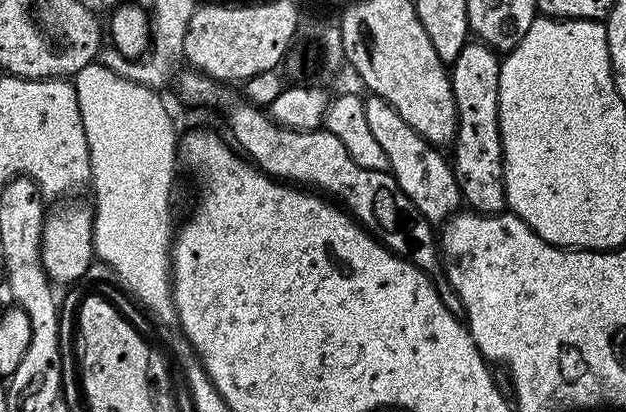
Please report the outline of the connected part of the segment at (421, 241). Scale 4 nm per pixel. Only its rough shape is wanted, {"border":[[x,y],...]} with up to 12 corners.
{"border":[[229,107],[232,142],[262,175],[332,197],[430,276],[464,320],[438,232],[388,171],[355,165],[324,129]]}

